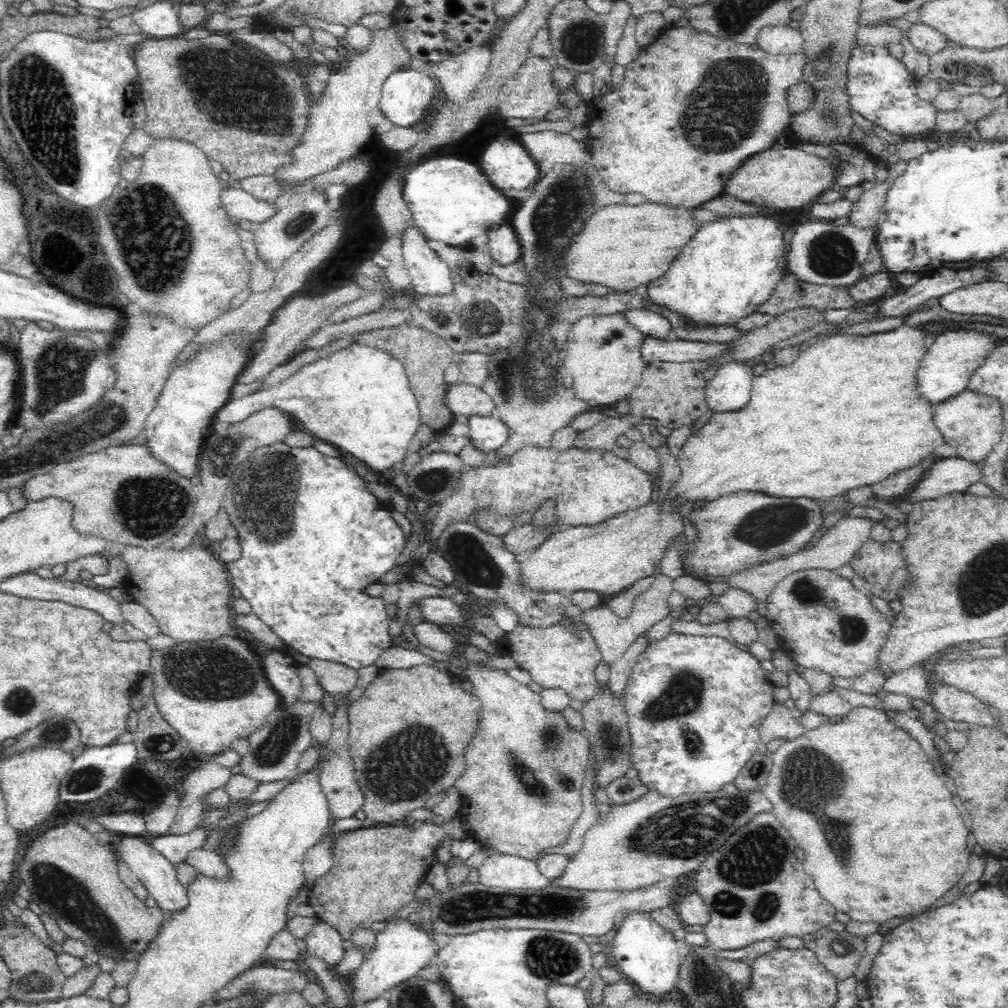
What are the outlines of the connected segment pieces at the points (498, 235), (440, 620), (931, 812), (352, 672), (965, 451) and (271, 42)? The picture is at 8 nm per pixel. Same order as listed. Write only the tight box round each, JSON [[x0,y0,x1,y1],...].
[[488,224,522,266],[414,596,464,630],[762,706,969,924],[308,657,358,694],[933,390,1003,466],[228,24,294,66]]

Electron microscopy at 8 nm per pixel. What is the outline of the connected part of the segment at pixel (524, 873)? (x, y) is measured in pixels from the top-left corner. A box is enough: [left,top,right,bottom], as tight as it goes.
[476,853,550,889]

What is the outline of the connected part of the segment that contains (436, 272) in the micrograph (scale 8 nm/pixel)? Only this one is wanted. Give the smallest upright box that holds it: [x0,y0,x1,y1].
[400,220,452,294]

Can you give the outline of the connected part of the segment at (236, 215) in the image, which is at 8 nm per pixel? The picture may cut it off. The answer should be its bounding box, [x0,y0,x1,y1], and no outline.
[220,183,276,223]

